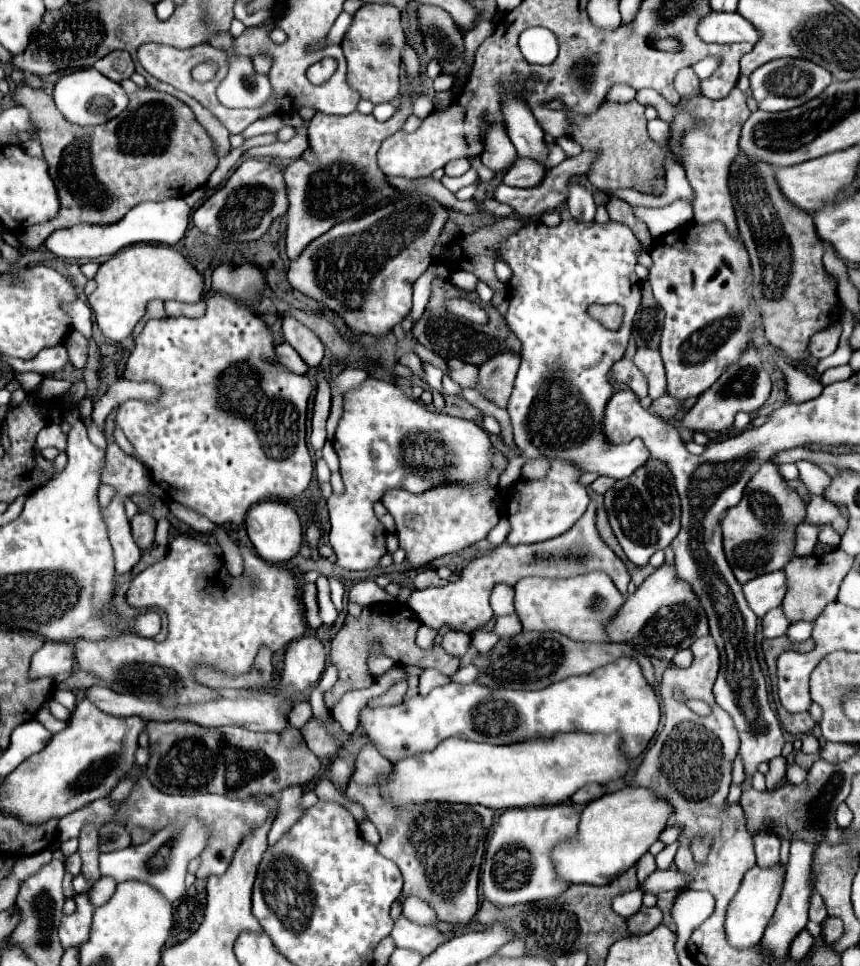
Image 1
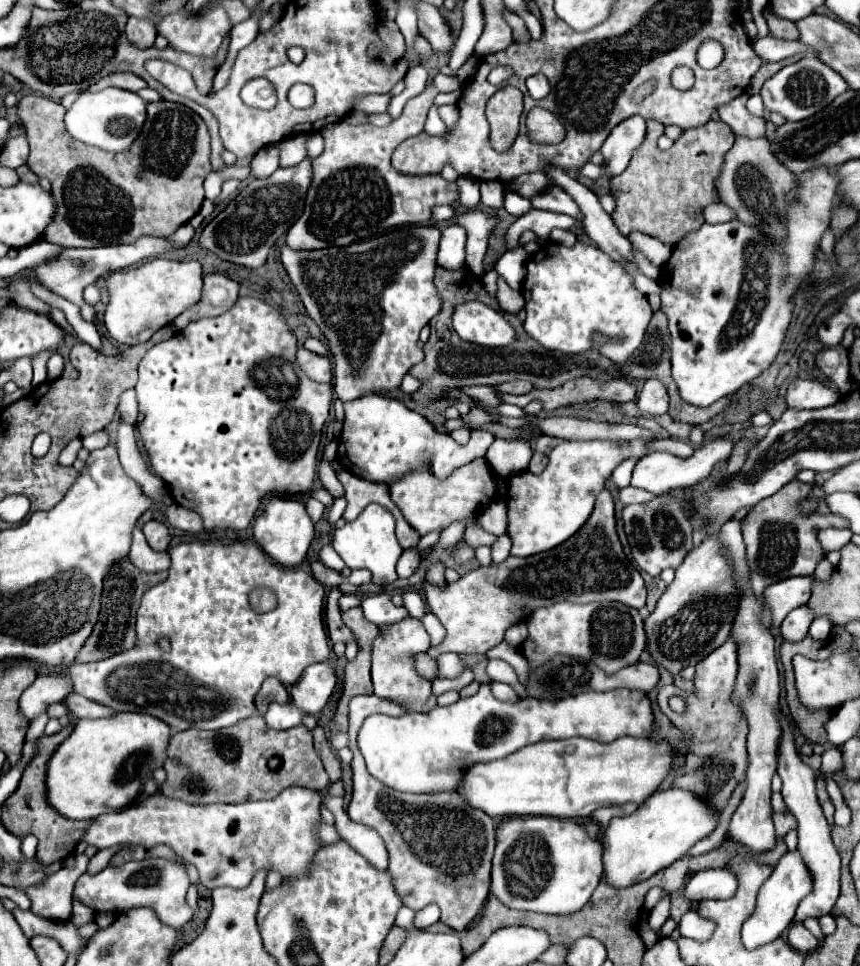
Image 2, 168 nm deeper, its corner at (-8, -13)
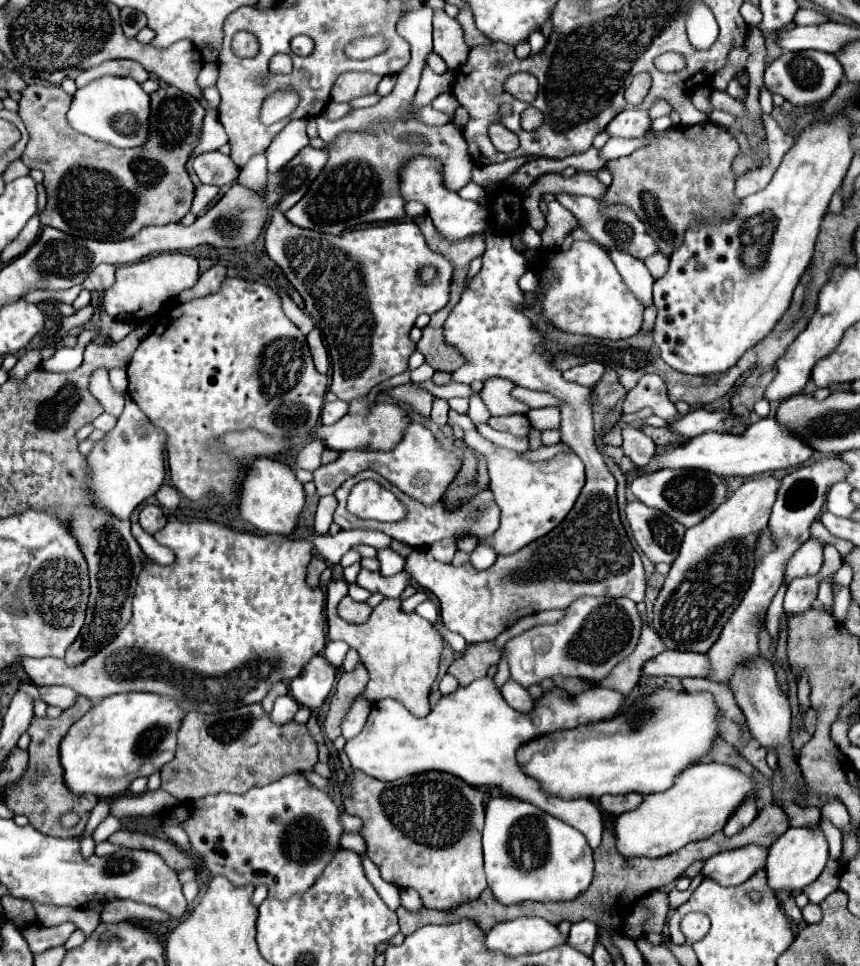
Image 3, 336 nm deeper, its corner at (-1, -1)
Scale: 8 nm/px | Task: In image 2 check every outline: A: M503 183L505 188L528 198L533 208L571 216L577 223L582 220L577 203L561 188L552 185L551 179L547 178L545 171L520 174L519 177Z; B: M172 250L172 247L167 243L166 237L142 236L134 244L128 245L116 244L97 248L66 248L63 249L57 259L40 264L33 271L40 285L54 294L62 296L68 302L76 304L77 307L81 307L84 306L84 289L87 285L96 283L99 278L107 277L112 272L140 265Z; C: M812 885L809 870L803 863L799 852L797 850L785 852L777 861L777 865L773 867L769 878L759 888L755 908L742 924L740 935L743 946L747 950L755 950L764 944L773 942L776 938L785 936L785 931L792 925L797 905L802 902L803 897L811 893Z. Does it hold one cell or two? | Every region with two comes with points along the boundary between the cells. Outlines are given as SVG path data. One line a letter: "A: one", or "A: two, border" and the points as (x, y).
A: two, border (551, 185), (539, 192), (528, 199)
B: one
C: one

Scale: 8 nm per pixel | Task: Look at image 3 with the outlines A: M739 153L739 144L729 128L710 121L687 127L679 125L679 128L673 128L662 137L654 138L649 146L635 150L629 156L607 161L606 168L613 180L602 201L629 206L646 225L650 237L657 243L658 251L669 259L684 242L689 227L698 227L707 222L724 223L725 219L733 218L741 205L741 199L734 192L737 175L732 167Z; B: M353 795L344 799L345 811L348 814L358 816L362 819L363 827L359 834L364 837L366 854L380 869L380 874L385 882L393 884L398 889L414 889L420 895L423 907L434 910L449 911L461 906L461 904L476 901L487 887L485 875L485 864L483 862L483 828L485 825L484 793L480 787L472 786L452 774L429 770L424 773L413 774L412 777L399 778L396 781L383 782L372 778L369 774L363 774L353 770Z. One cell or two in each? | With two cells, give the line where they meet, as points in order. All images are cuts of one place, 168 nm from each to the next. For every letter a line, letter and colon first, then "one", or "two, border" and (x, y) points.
A: one
B: one

